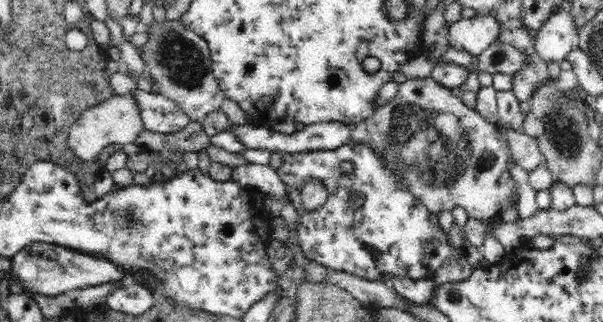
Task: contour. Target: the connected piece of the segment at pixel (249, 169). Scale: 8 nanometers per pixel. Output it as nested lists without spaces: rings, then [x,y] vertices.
[[[248,163],[234,167],[232,180],[241,187],[254,188],[277,197],[284,202],[290,201],[286,195],[287,184],[284,184],[276,170],[270,165]]]

